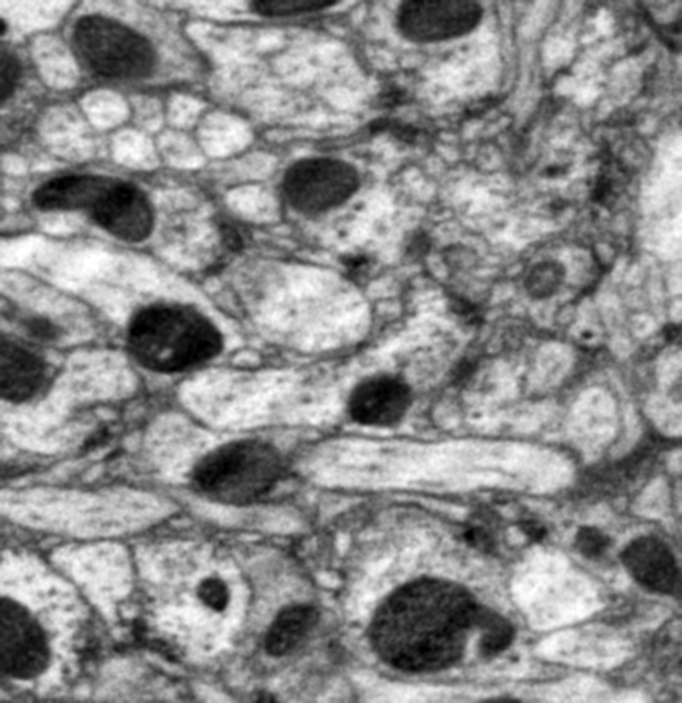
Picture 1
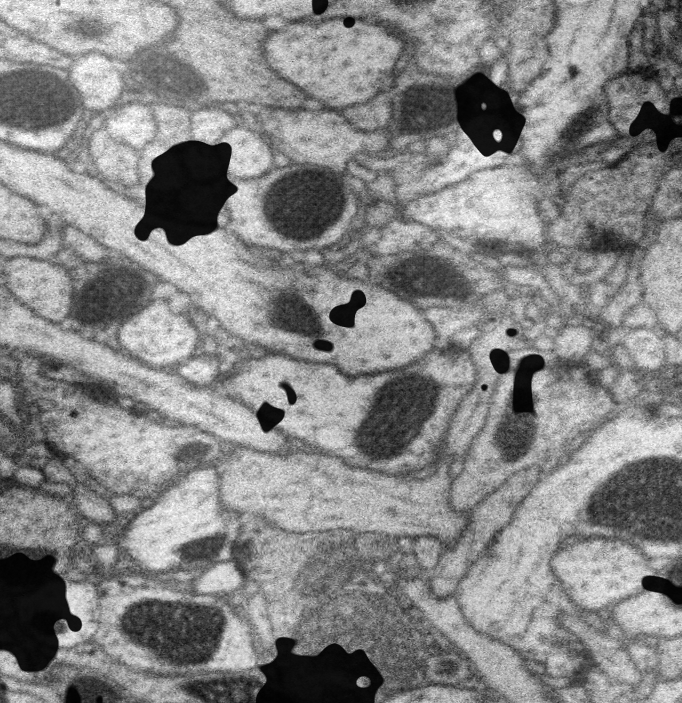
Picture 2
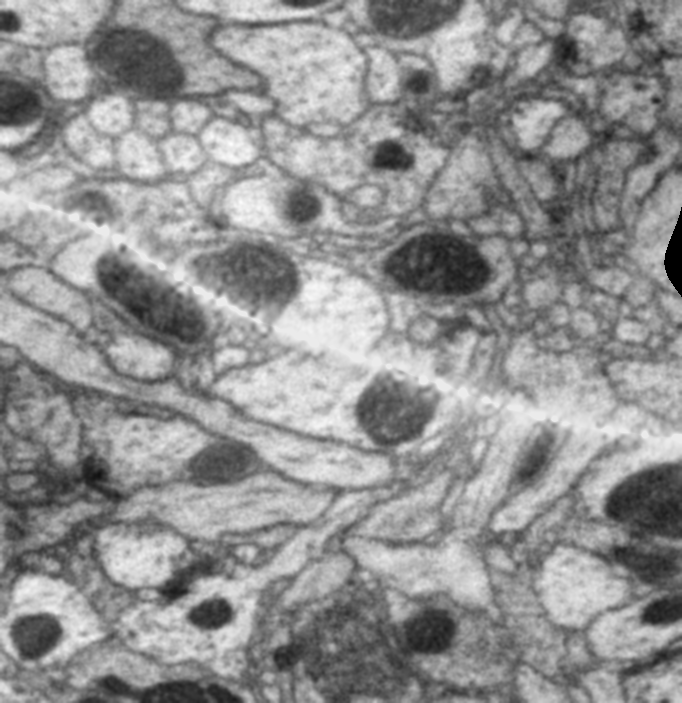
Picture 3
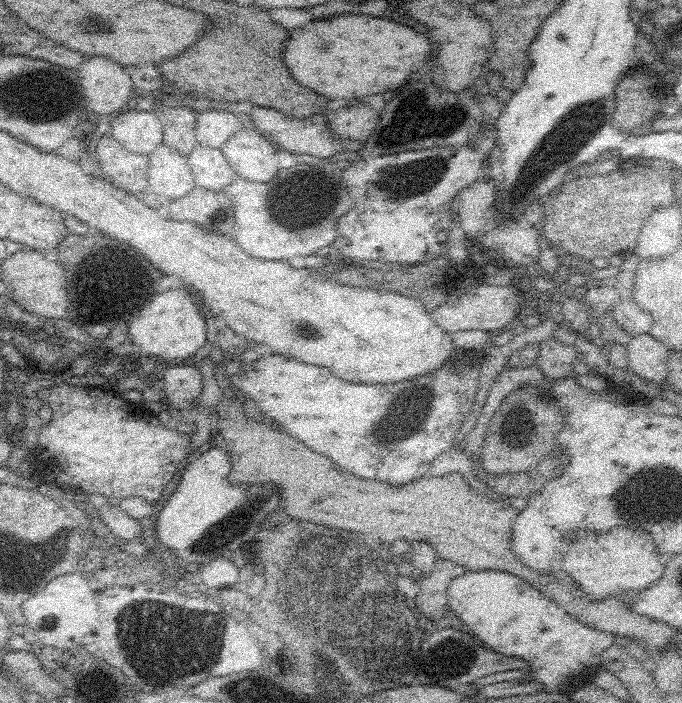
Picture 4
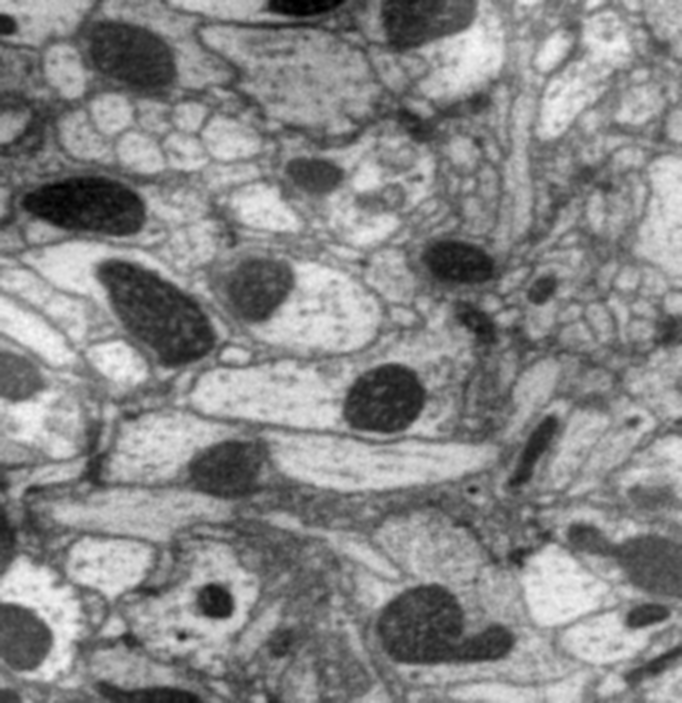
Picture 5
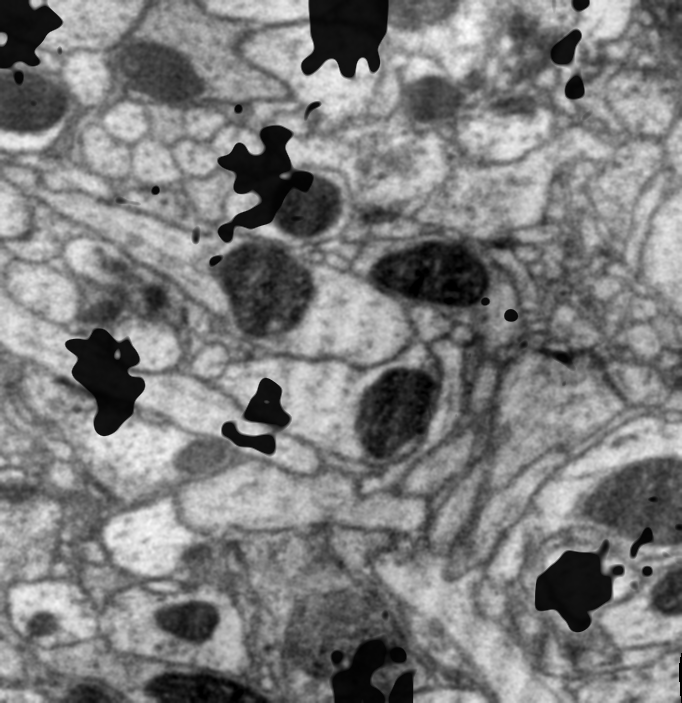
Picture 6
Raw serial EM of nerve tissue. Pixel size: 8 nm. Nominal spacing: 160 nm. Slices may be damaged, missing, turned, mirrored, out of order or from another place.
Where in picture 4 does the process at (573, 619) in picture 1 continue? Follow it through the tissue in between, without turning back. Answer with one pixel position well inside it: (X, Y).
(603, 564)

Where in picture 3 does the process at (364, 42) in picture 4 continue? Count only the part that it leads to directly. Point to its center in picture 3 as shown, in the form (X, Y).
(318, 76)

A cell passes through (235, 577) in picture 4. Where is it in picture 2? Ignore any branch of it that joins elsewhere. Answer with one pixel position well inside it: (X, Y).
(226, 578)

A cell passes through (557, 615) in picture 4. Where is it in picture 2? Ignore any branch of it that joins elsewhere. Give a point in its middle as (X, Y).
(653, 481)

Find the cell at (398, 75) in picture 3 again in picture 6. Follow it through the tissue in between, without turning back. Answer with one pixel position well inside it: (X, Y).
(388, 99)

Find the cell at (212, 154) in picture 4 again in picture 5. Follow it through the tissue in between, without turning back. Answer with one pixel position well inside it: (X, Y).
(185, 154)

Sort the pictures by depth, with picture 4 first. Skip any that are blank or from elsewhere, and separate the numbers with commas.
4, 2, 6, 3, 5, 1

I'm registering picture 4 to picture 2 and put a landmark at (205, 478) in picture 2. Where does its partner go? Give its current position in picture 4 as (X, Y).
(205, 478)

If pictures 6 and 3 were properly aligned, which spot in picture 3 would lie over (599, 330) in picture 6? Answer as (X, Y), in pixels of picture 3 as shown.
(592, 327)

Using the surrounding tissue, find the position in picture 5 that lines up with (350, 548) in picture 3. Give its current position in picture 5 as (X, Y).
(343, 545)

